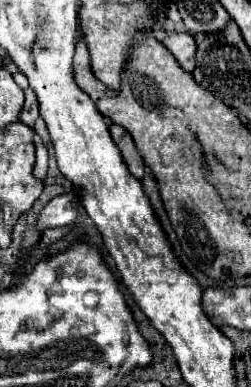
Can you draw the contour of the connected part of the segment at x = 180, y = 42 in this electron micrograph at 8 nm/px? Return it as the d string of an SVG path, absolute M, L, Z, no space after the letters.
M176 32L176 34L168 36L164 44L186 72L194 72L194 66L196 66L196 40L194 40L192 34Z

